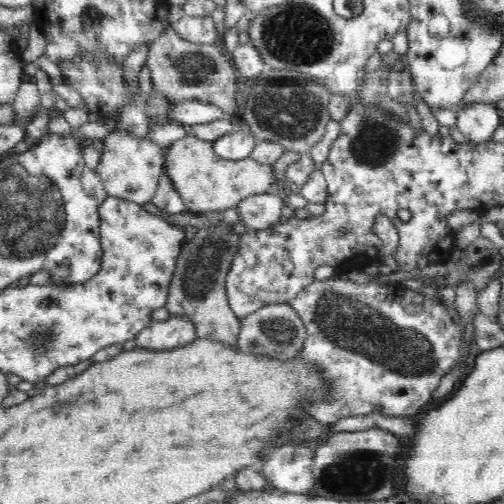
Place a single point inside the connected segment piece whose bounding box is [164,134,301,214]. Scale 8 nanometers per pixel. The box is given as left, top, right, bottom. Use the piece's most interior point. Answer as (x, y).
(207, 182)

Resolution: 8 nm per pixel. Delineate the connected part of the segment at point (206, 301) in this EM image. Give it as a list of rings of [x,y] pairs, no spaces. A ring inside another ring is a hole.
[[[226,223],[208,226],[202,230],[198,229],[189,241],[183,243],[165,307],[171,315],[188,317],[194,323],[198,339],[220,341],[238,349],[241,319],[232,312],[228,304],[225,280],[240,248],[240,241],[239,234],[230,230],[230,224]]]

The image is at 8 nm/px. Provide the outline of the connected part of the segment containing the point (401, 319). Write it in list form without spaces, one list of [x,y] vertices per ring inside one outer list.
[[[340,279],[338,282],[332,282],[334,288],[322,290],[322,288],[308,288],[298,293],[294,298],[289,300],[289,305],[300,315],[302,322],[307,330],[307,337],[304,341],[302,350],[297,355],[304,363],[312,363],[312,365],[324,366],[324,374],[328,376],[326,380],[330,380],[332,376],[332,384],[334,384],[334,400],[332,402],[320,402],[320,404],[312,404],[310,406],[310,416],[314,416],[318,422],[322,424],[334,424],[347,416],[366,416],[370,412],[378,412],[384,416],[410,416],[414,418],[416,412],[428,403],[432,398],[432,392],[440,386],[442,376],[446,376],[448,372],[452,372],[452,368],[460,364],[462,361],[462,336],[464,328],[454,323],[448,307],[441,301],[430,299],[424,293],[418,293],[411,289],[403,289],[399,284],[376,284],[375,282],[367,282],[358,284],[352,282],[352,279]]]

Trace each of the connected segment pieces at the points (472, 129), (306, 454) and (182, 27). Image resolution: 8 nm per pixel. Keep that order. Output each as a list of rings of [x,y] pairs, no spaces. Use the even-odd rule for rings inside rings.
[[[485,102],[462,106],[455,113],[458,129],[467,140],[475,144],[492,139],[492,135],[501,125],[500,110],[495,105]]]
[[[286,444],[272,450],[260,472],[274,489],[308,495],[314,488],[314,452],[315,449]]]
[[[184,15],[171,26],[184,40],[197,44],[213,44],[218,38],[216,24],[209,16]]]

